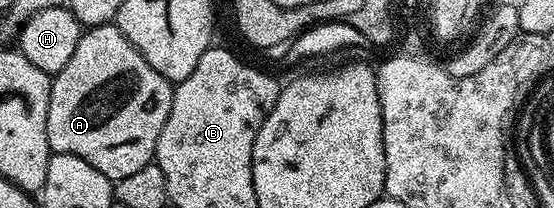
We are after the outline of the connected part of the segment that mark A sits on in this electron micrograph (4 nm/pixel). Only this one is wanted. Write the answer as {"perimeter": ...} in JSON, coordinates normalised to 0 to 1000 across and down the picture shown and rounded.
{"perimeter":[[[211,115],[157,135],[137,207],[137,245],[130,245],[130,284],[116,303],[106,351],[96,356],[90,399],[83,577],[90,731],[137,745],[152,764],[152,784],[166,784],[166,803],[202,880],[224,861],[278,774],[282,688],[289,668],[289,630],[296,630],[296,572],[303,572],[303,534],[310,534],[312,471],[310,394],[296,380],[296,361],[276,332],[267,284],[260,284],[231,188],[224,188]]]}

